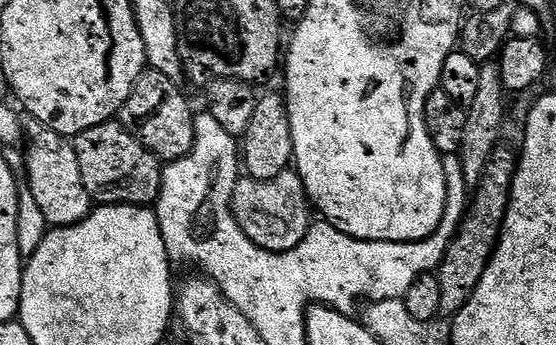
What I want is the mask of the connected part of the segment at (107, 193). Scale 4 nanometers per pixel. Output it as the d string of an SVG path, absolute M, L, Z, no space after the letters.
M111 120L96 128L88 128L73 139L76 160L80 160L80 176L84 176L84 188L106 204L149 203L156 190L155 180L162 176L160 159L147 150L131 131L130 135L116 123Z

